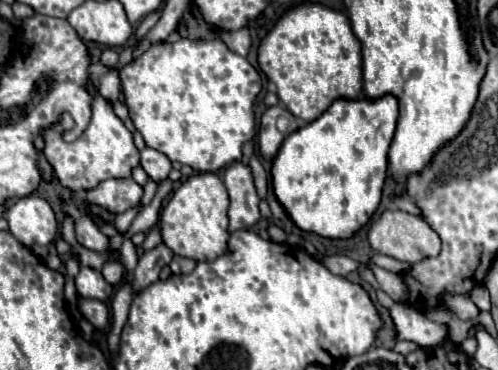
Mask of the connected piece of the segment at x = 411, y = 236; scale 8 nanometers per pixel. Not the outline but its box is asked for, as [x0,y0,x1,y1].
[369,210,441,264]

